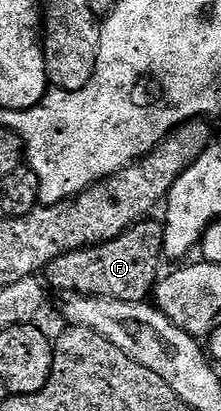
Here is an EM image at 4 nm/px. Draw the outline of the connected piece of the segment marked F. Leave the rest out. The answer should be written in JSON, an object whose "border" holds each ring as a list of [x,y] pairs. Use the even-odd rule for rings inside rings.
{"border":[[[152,221],[134,224],[122,232],[122,236],[109,242],[58,256],[48,265],[47,285],[64,294],[85,294],[91,298],[113,298],[127,302],[145,301],[155,291],[162,274],[160,262],[164,258],[164,227],[159,221]]]}

